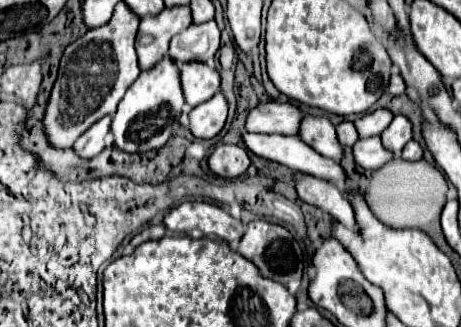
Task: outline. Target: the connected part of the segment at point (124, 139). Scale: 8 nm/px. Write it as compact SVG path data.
M165 57L151 71L143 71L121 99L111 121L113 145L125 153L147 153L151 149L163 147L173 135L183 103L185 99L179 83L179 69L169 57Z

